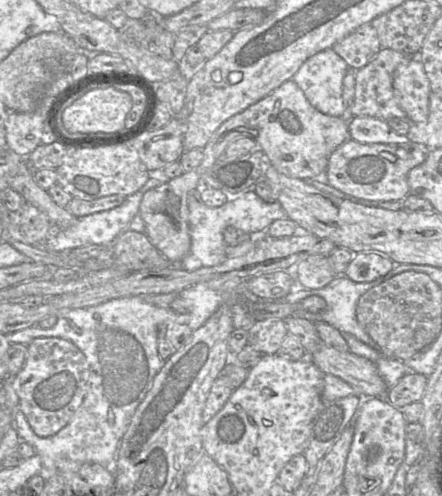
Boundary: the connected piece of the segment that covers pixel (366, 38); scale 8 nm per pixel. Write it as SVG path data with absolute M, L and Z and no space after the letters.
M368 23L337 42L332 49L347 63L350 70L360 70L382 48L377 31Z

